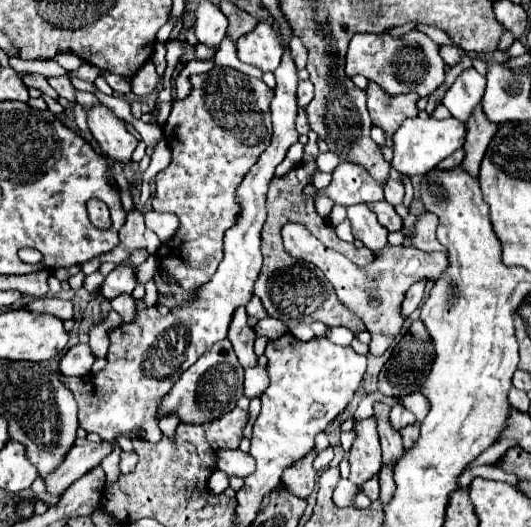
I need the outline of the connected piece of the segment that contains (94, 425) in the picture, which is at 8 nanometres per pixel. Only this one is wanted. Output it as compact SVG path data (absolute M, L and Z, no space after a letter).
M285 45L281 65L275 69L277 87L271 101L271 121L273 139L265 149L253 171L245 175L241 187L237 189L241 215L235 227L225 233L225 257L219 263L217 273L205 285L201 285L187 301L177 303L169 315L157 313L157 309L139 311L133 323L119 325L109 333L111 345L107 353L107 367L101 373L91 373L81 379L63 377L61 381L73 391L79 405L79 425L85 431L97 433L103 441L113 441L121 433L143 429L147 441L157 443L161 439L161 429L157 427L157 409L163 395L169 393L179 375L189 369L213 343L227 337L229 323L237 307L245 305L253 297L253 283L261 271L261 227L265 223L265 195L269 181L273 179L275 167L285 159L287 149L297 143L297 69Z

